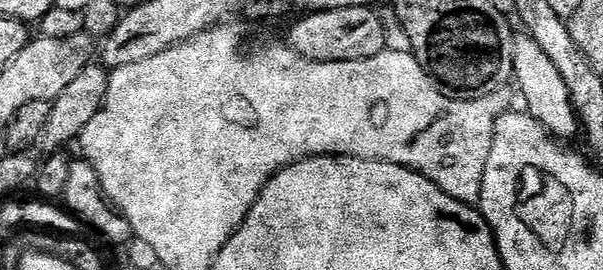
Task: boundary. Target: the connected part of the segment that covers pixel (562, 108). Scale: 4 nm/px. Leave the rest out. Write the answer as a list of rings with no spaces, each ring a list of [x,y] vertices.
[[[526,35],[516,36],[513,43],[513,81],[519,84],[519,93],[523,96],[526,112],[531,114],[545,131],[560,142],[570,142],[570,137],[579,137],[581,126],[579,117],[571,102],[569,87],[565,87],[565,79],[561,79],[561,71],[553,67],[553,59],[537,47],[537,43]]]

